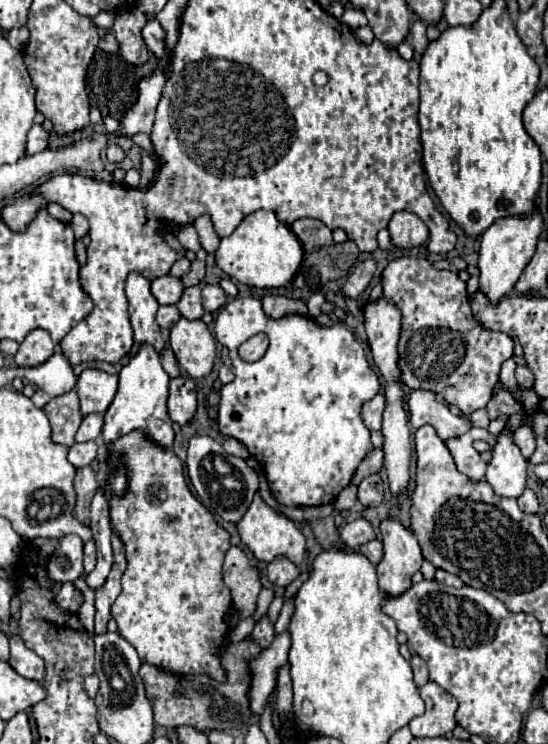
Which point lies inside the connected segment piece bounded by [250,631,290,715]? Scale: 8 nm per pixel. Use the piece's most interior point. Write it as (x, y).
(264, 668)

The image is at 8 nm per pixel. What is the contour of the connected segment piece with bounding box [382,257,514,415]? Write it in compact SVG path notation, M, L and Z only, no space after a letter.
M398 257L390 261L382 271L384 299L394 303L402 311L402 329L398 341L398 365L400 381L410 389L428 389L440 395L448 405L456 405L462 413L472 413L480 407L486 407L492 397L494 385L498 381L500 365L512 357L514 341L510 335L486 329L480 325L470 311L470 297L466 283L452 271L438 271L428 259L418 257Z

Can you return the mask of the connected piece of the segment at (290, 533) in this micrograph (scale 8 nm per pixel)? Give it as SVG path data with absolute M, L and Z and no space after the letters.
M256 491L254 501L250 503L250 507L242 515L242 519L236 523L236 527L238 527L238 533L242 537L242 543L254 553L256 559L270 563L274 557L286 555L296 565L302 565L304 553L306 553L306 539L304 539L304 535L300 533L300 529L296 527L294 521L290 521L286 515L282 515L282 513L274 511L270 505L266 505L266 501L262 499L260 491Z

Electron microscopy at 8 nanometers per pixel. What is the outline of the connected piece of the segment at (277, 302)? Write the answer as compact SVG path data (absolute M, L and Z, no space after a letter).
M282 295L262 297L262 307L268 319L280 319L286 315L308 315L308 307L300 299L288 299Z

